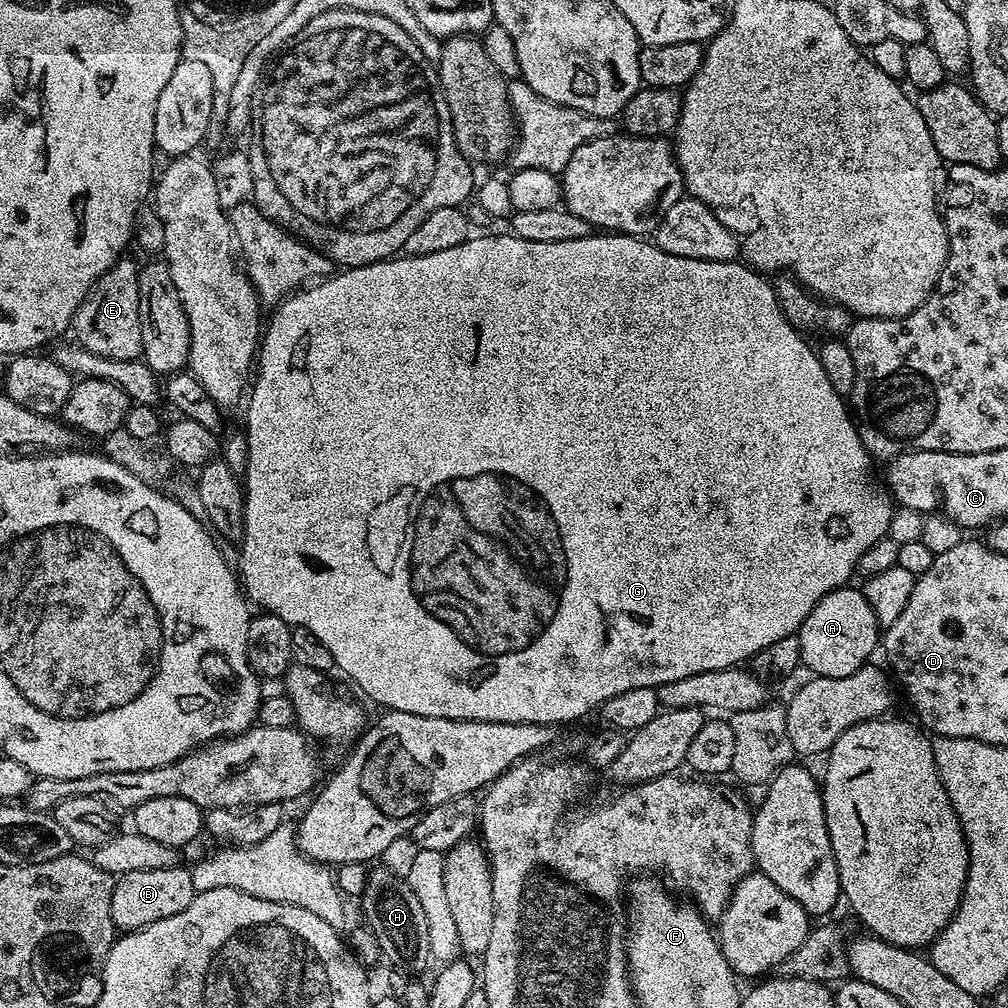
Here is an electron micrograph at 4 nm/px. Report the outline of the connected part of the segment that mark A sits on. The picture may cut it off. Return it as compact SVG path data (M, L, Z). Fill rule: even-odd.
M845 586L836 588L826 594L810 610L810 614L802 622L799 630L799 659L809 668L812 676L826 678L846 678L846 674L854 674L854 670L864 667L873 659L872 651L877 651L882 640L882 629L870 602L866 602L863 591L859 587Z

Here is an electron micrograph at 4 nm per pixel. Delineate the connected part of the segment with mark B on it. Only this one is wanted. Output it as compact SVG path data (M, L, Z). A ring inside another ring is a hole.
M177 866L166 870L134 870L119 877L110 898L110 914L121 933L138 932L154 922L162 922L190 906L197 892L191 871Z

